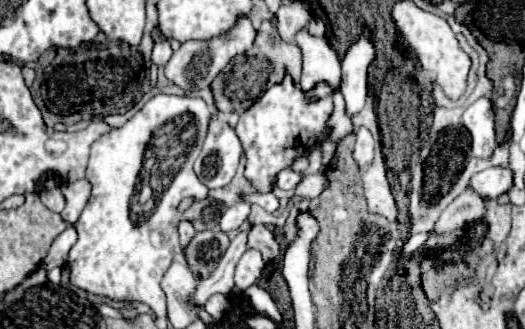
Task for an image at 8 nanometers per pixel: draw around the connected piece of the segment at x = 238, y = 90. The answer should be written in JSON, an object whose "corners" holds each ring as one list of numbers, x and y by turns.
{"corners":[[264,20,256,42,252,46,252,50,246,50,244,54,236,56,230,60,230,64,218,74,218,78,212,82,212,90,214,92,222,92,228,100,230,100,230,110,234,112,244,112,252,100,256,100,270,84,282,80,284,72,290,72,294,76,294,80,300,80,300,70,302,70,302,52,298,44,288,44,280,38,278,30]]}

